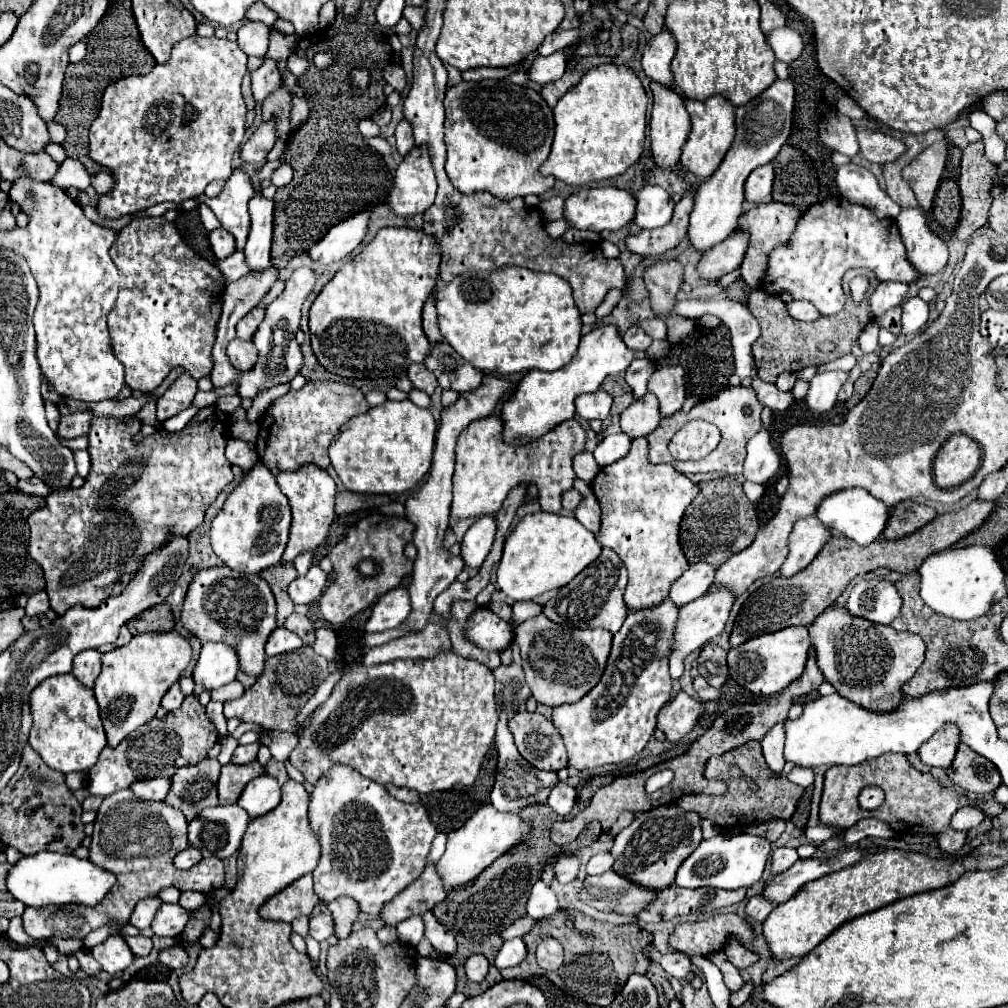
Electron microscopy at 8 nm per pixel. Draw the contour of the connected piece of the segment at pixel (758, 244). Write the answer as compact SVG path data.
M770 201L770 203L760 203L758 207L750 209L748 213L744 213L740 217L740 229L748 229L750 233L750 245L748 245L748 251L744 255L744 261L740 265L742 269L742 279L750 285L750 287L760 287L762 285L762 279L766 275L766 269L768 269L768 255L772 249L780 247L780 245L788 245L788 237L792 237L794 229L796 229L796 223L798 219L802 217L802 211L798 211L796 207L792 205L786 205L786 203L778 203L778 201Z

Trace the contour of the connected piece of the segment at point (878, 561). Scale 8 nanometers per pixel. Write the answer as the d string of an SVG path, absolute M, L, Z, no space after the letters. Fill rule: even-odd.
M972 501L966 509L938 515L936 521L932 521L932 525L926 525L924 529L920 529L920 533L912 533L912 537L902 537L900 541L880 539L880 541L874 541L872 545L862 547L850 539L834 537L816 555L816 559L812 561L812 565L808 565L808 569L802 569L800 573L792 577L774 577L772 581L764 583L744 601L730 633L730 647L738 647L756 635L780 631L784 627L810 625L814 617L820 615L828 605L832 605L840 597L844 587L862 573L874 571L878 567L890 567L892 571L898 571L898 573L918 571L918 567L922 565L926 557L948 549L952 543L968 535L968 531L976 529L980 521L988 517L988 513L992 511L992 505L994 505L992 501Z

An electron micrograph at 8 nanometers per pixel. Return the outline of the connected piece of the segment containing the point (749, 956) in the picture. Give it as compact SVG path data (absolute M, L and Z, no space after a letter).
M730 939L730 941L726 943L724 951L726 951L728 959L730 959L736 967L740 967L740 969L746 969L748 965L752 965L752 963L758 961L758 955L756 955L754 951L750 951L750 949L742 949L742 945L740 945L736 939Z

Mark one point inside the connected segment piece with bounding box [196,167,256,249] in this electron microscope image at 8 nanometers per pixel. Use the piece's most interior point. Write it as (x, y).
(231, 207)

